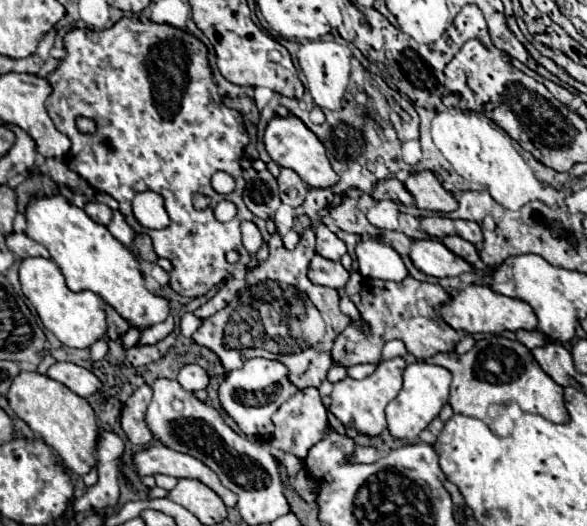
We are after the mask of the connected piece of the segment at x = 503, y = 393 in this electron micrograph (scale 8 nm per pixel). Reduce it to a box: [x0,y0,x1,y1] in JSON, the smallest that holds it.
[427,335,569,423]

